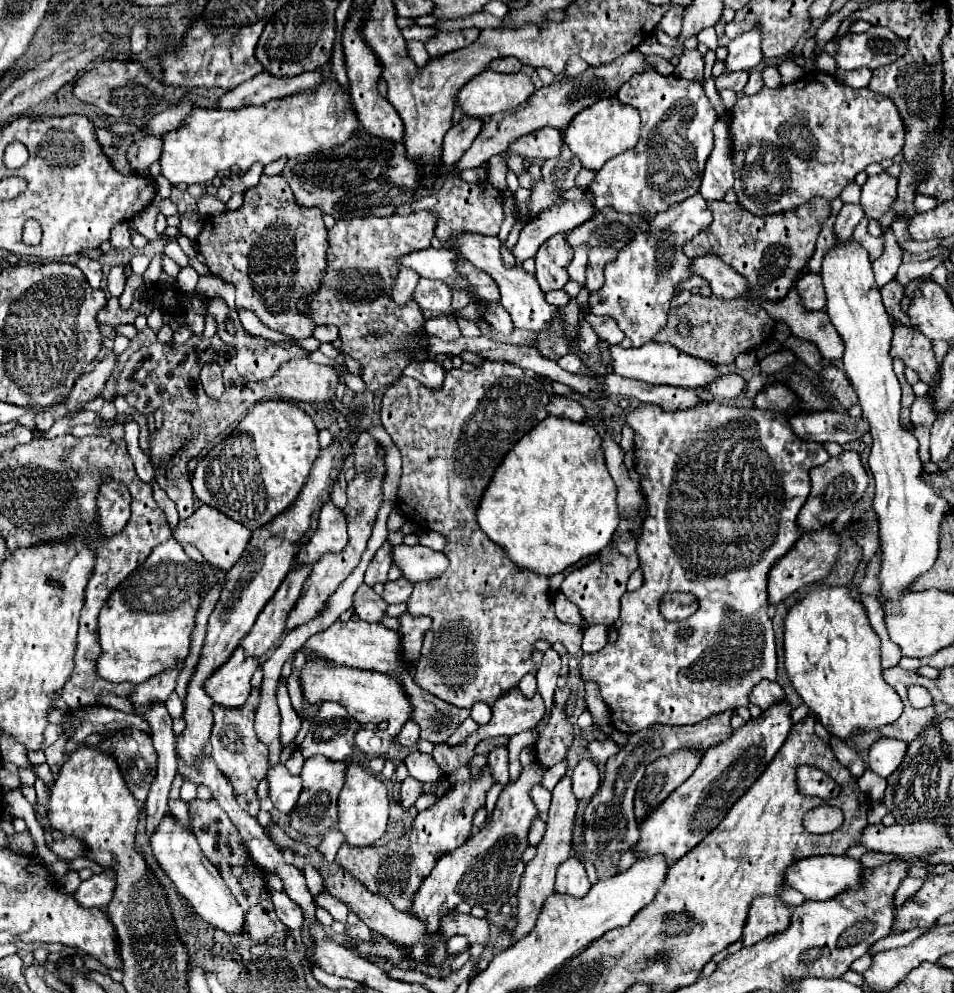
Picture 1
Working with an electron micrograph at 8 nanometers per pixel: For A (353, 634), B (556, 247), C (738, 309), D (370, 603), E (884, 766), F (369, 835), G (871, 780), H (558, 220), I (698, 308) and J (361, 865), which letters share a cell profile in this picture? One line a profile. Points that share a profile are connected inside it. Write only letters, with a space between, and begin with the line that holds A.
A
B
C I
D
E
F
G
H
J

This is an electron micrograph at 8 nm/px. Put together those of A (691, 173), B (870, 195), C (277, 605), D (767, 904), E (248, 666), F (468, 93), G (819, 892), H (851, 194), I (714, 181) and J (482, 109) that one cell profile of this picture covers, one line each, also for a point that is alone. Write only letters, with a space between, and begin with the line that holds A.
A
B
C
D
E
F J
G
H
I

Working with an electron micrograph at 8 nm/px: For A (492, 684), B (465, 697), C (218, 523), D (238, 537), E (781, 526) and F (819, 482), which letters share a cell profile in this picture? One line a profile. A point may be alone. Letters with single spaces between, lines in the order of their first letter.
A B
C D
E
F

